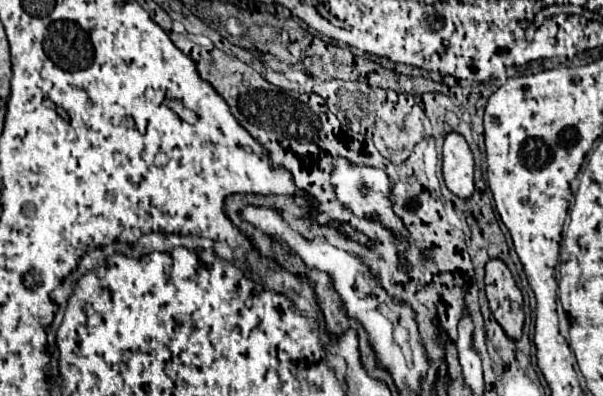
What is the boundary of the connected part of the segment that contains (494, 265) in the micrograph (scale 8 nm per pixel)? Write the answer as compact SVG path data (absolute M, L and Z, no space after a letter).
M491 259L485 267L485 291L493 317L503 327L509 339L521 339L523 333L523 297L511 277L507 265L499 259Z

